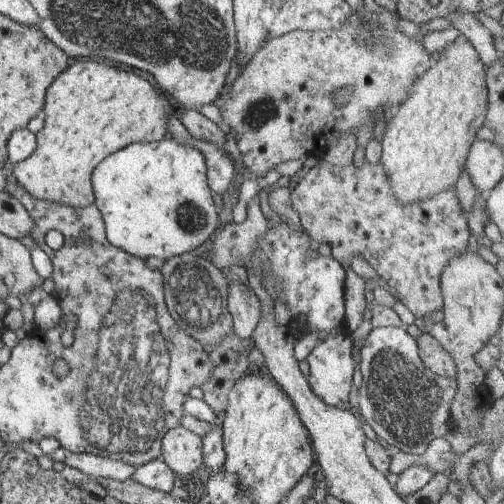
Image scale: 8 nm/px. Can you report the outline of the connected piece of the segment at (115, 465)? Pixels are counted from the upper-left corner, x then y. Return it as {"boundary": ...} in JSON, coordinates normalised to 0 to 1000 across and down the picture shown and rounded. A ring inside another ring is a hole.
{"boundary":[[[129,895],[127,917],[135,925],[143,925],[143,929],[155,929],[171,944],[200,956],[206,956],[210,950],[232,954],[258,950],[268,935],[264,925],[248,917],[206,909],[183,899],[151,901],[149,897]]]}

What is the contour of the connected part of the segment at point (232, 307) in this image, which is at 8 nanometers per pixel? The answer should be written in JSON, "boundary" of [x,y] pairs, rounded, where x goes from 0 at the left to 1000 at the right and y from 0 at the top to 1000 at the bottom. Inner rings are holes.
{"boundary":[[[452,556],[452,615],[462,631],[462,655],[482,675],[498,669],[518,633],[518,601],[498,573]]]}

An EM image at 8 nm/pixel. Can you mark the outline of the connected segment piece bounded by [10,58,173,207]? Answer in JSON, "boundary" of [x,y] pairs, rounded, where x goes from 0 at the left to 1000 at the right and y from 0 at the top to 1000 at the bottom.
{"boundary":[[[155,115],[151,127],[127,137],[89,187],[87,252],[69,266],[71,298],[52,317],[20,327],[20,345],[63,393],[137,411],[173,411],[188,401],[181,349],[214,308],[262,284],[313,282],[333,270],[331,238],[343,226],[323,185],[266,143],[210,131],[202,119]]]}

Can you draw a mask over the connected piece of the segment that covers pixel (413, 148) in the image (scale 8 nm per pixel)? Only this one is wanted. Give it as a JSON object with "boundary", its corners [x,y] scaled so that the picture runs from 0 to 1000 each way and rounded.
{"boundary":[[[913,67],[891,93],[873,103],[873,115],[859,123],[841,149],[825,153],[810,179],[810,190],[796,202],[786,226],[778,230],[774,250],[756,262],[756,327],[774,359],[780,391],[794,407],[833,401],[889,377],[905,367],[944,266],[962,238],[968,220],[966,141],[940,91],[921,67]]]}

